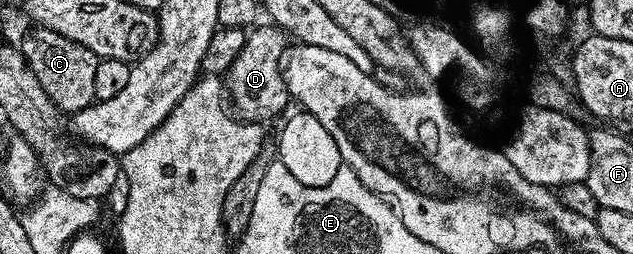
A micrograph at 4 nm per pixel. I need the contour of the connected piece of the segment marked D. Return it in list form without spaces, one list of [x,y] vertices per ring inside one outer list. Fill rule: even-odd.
[[[265,22],[262,28],[256,28],[254,27],[246,35],[245,45],[227,73],[227,79],[229,79],[227,96],[231,101],[232,111],[246,122],[273,120],[288,104],[291,104],[283,71],[283,57],[287,51],[287,43],[285,44],[287,33],[284,28],[272,22]]]

